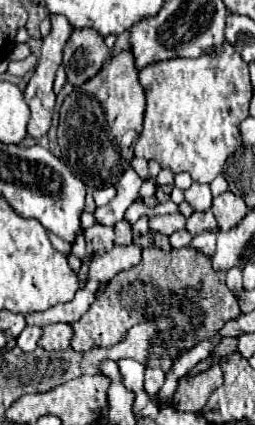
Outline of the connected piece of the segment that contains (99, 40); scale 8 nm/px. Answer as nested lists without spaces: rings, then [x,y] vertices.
[[[75,29],[63,49],[63,67],[67,71],[67,81],[73,85],[73,87],[79,87],[83,85],[85,81],[89,81],[91,77],[95,77],[103,63],[109,59],[109,47],[103,43],[103,37],[93,31],[93,29]]]

